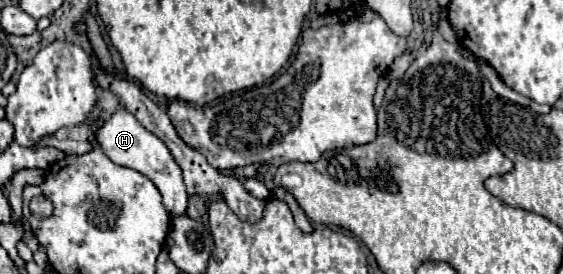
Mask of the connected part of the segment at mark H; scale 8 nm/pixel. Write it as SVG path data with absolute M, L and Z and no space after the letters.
M116 110L110 118L106 118L102 122L102 126L98 126L96 134L96 144L106 152L106 156L120 166L128 166L132 170L138 170L140 174L148 176L156 188L160 190L162 198L164 198L164 206L172 216L182 216L188 204L188 194L184 188L184 180L182 180L182 172L178 168L178 164L174 162L170 150L166 148L166 144L154 136L152 132L148 132L136 118L134 114L122 110Z

